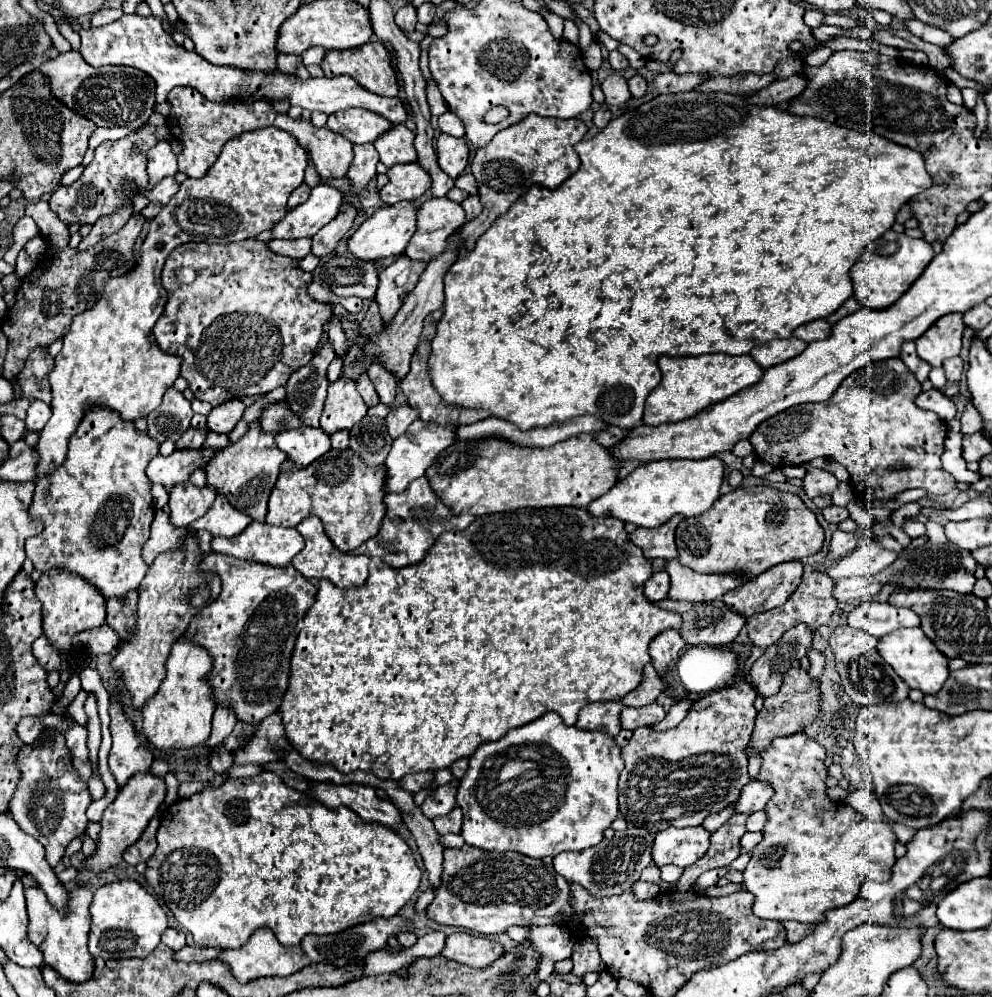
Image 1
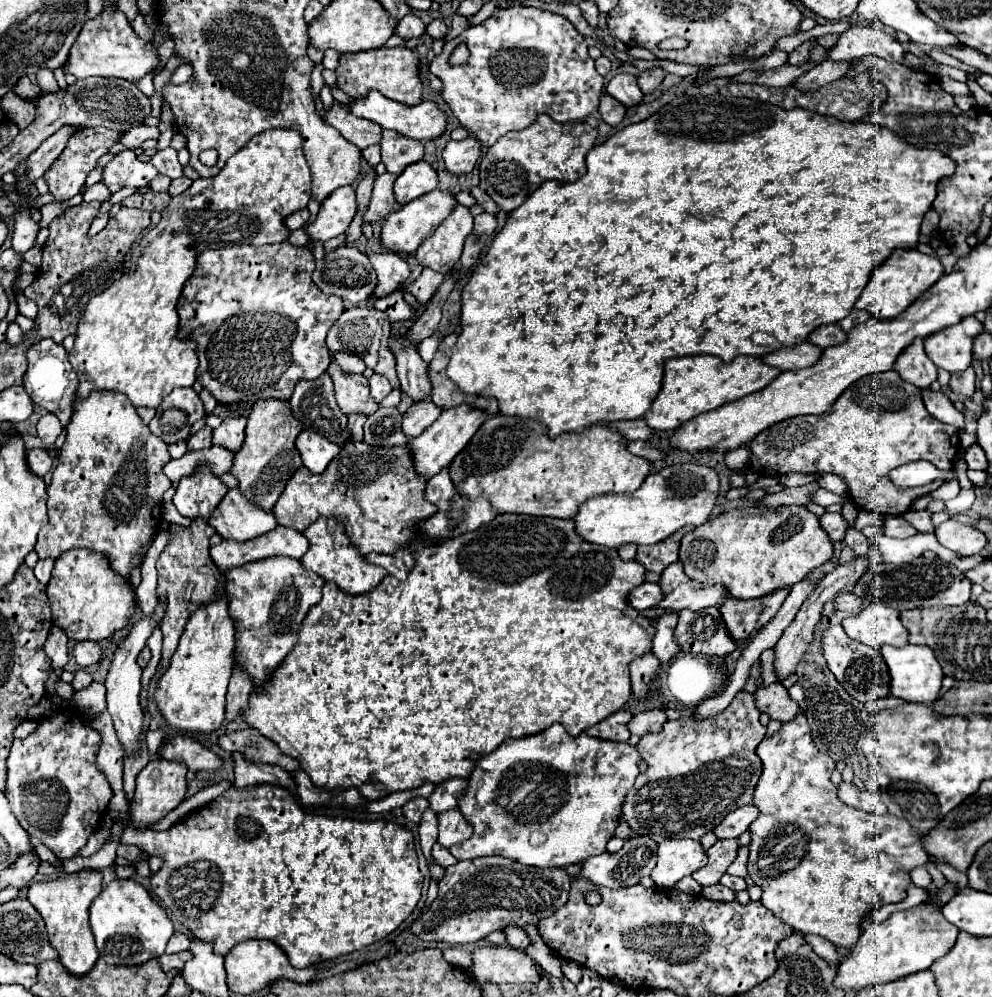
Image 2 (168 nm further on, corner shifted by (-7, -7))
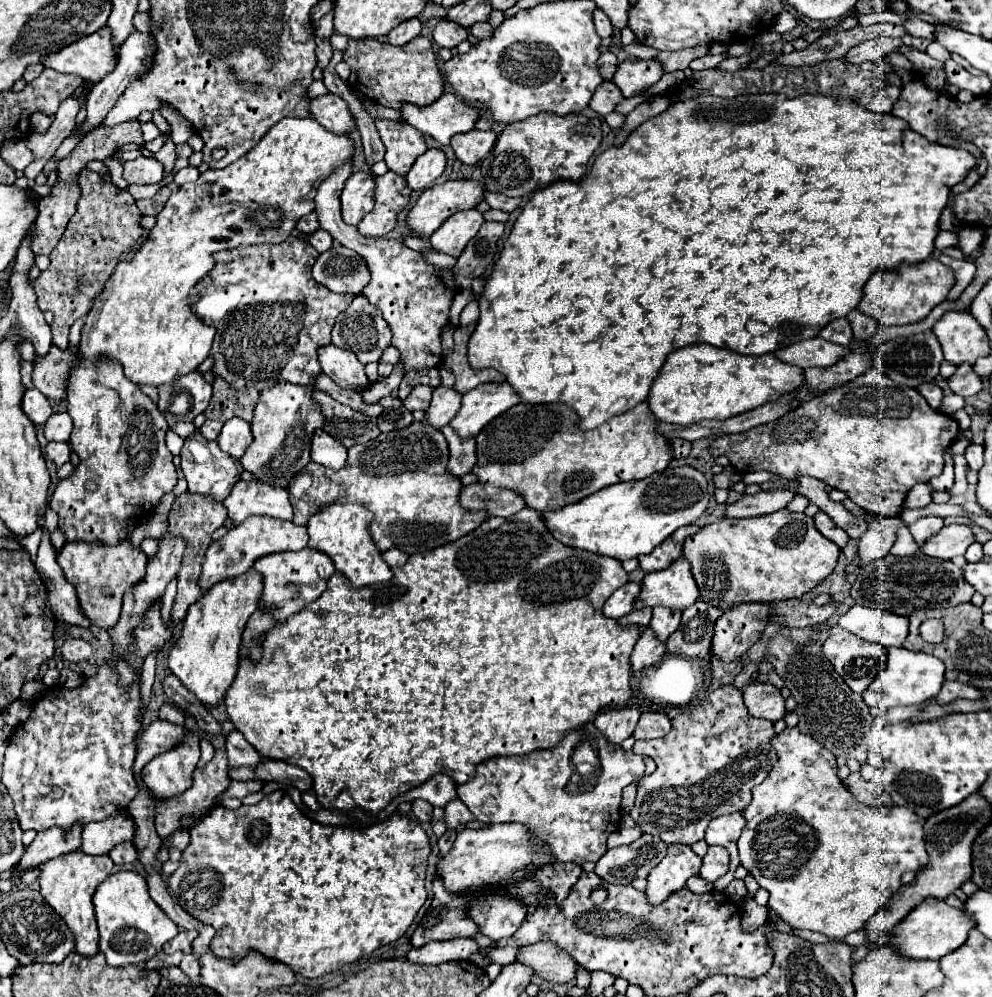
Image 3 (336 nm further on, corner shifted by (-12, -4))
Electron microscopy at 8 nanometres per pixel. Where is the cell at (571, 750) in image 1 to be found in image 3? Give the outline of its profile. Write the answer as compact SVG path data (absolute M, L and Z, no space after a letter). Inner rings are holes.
M591 723L581 727L581 731L573 731L561 739L551 749L545 751L533 751L527 755L509 755L509 757L493 757L485 759L475 767L475 777L463 785L457 785L457 797L467 805L467 809L475 815L477 821L489 825L489 823L523 823L535 831L535 837L541 843L547 843L555 855L557 861L571 861L577 865L583 865L585 861L599 861L607 851L607 837L609 833L619 829L619 805L621 805L621 791L643 777L645 765L643 757L625 751L621 745L609 743ZM589 735L595 739L597 757L599 757L599 769L595 769L591 775L579 775L575 771L575 765L571 763L571 755L575 747L589 739Z

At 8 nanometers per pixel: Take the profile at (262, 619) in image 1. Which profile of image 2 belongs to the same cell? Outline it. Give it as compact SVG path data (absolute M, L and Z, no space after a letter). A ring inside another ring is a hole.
M288 556L256 560L226 572L228 612L236 628L234 666L248 672L254 690L270 682L274 670L294 650L300 624L308 610L320 602L324 582L326 580L318 574L308 572L300 560L292 560Z

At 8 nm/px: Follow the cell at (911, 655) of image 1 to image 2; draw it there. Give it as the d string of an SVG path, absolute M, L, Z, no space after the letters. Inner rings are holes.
M906 644L902 648L882 646L882 656L892 676L892 696L902 698L906 702L924 702L924 704L930 704L938 698L944 672L940 662L936 662L936 656L932 654L932 650L928 650L928 646L912 646L912 644Z

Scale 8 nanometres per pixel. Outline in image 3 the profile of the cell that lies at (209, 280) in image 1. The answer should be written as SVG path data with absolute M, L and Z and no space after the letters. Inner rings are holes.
M289 237L285 243L281 245L241 245L237 249L227 249L227 251L219 251L213 255L217 265L215 269L205 277L201 279L201 283L197 283L191 291L191 297L189 297L189 303L191 303L191 309L209 325L215 325L217 327L217 333L215 333L215 341L213 341L213 349L211 349L211 355L215 357L215 367L213 367L213 375L219 375L223 377L233 389L247 389L247 387L255 387L255 389L265 389L265 387L273 387L277 385L279 381L289 381L289 383L297 383L297 385L313 385L315 383L315 377L319 375L321 367L317 363L317 347L323 347L323 345L329 345L331 343L331 329L333 329L333 323L335 323L335 317L345 311L349 307L349 303L353 301L353 295L337 295L333 291L329 291L327 287L321 287L321 283L317 283L313 277L311 277L311 267L315 263L315 259L319 257L319 253L307 243L307 241L301 241L297 237Z

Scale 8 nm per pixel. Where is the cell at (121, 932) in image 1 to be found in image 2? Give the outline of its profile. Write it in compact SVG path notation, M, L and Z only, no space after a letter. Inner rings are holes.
M112 880L90 906L90 928L96 938L98 954L104 962L116 966L144 964L164 954L166 942L174 934L164 908L152 900L146 888L134 880Z

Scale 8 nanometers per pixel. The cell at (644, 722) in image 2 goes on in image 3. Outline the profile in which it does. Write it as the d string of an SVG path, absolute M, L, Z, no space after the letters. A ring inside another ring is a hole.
M647 711L641 713L641 719L637 723L637 729L633 733L635 739L653 739L653 737L663 737L671 729L671 721L665 713L659 711Z

